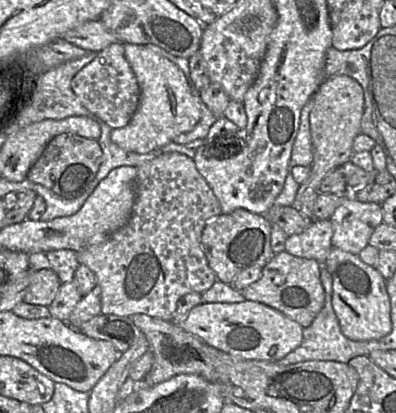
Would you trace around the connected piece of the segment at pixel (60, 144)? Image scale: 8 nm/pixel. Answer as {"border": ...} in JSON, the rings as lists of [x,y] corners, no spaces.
{"border":[[[63,133],[50,140],[28,171],[27,178],[63,199],[75,199],[85,192],[95,178],[102,162],[102,155],[98,140],[88,139],[75,133]]]}

